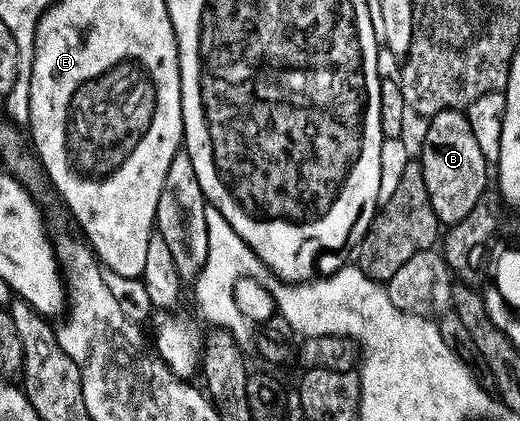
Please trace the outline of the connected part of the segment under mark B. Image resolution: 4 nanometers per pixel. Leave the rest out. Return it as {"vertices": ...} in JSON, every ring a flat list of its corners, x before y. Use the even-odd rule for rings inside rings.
{"vertices":[[443,109,433,117,427,118,428,130,424,133,424,146,420,149,418,160,422,167,422,175,426,179,426,191,430,191,430,207,434,207,434,215,440,220,441,226,457,225,466,215,470,215,474,203,489,188,488,169,490,163,486,155,478,148,474,139,474,131,470,131,467,112,459,109]]}

